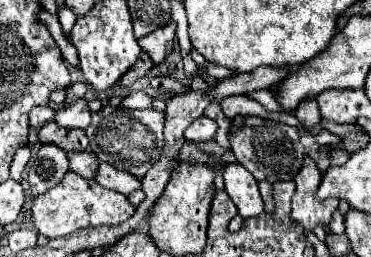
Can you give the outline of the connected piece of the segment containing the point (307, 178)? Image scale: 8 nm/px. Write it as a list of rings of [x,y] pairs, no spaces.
[[[305,158],[299,174],[295,176],[297,190],[293,194],[293,220],[299,222],[305,230],[313,230],[315,224],[327,226],[331,214],[337,210],[339,200],[317,200],[317,188],[321,184],[321,172],[311,158]]]

